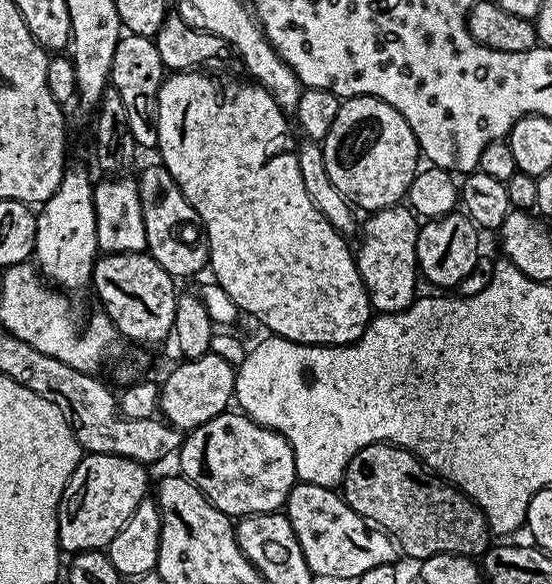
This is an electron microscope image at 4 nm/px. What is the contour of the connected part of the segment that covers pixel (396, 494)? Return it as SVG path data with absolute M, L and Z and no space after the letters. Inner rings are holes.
M376 442L373 446L360 450L347 464L344 486L346 504L366 522L384 530L404 557L406 554L409 558L420 560L436 554L481 556L491 545L491 531L485 523L485 513L473 503L472 498L468 498L452 482L446 482L444 478L430 472L416 454L404 450L402 446Z

